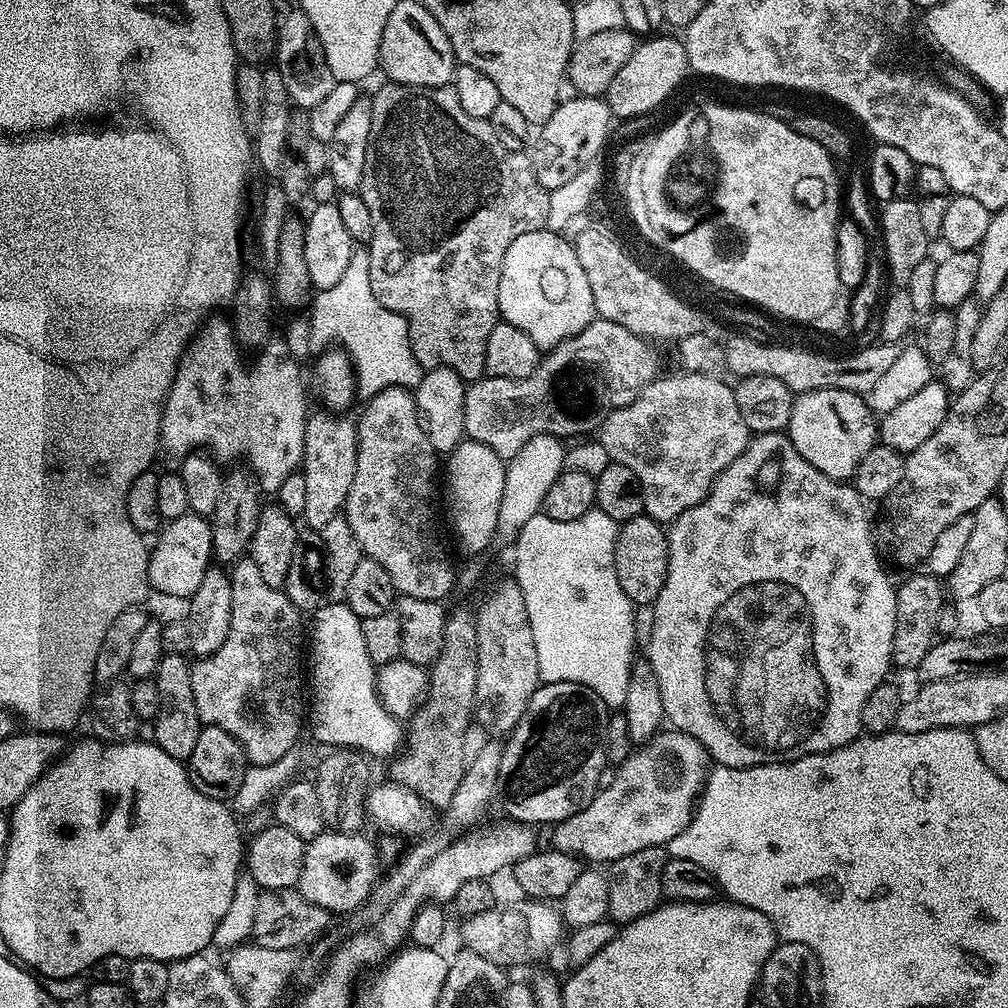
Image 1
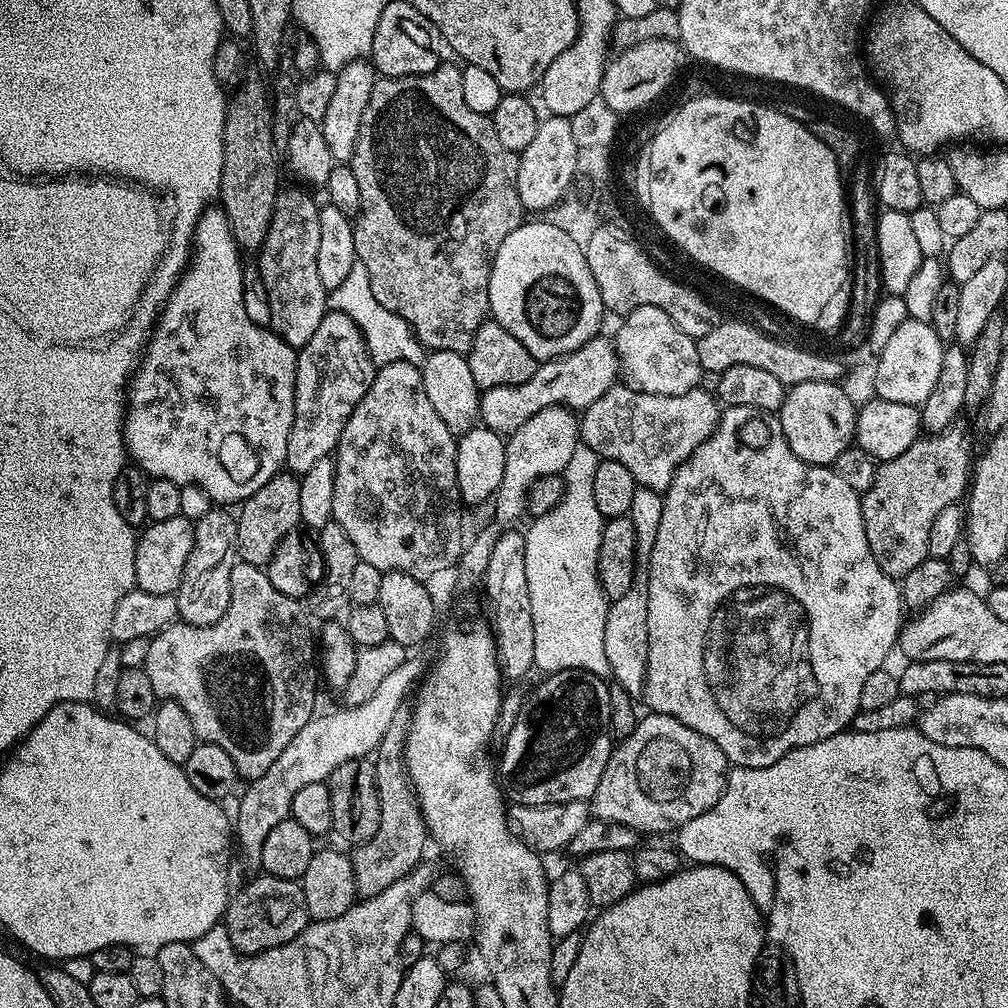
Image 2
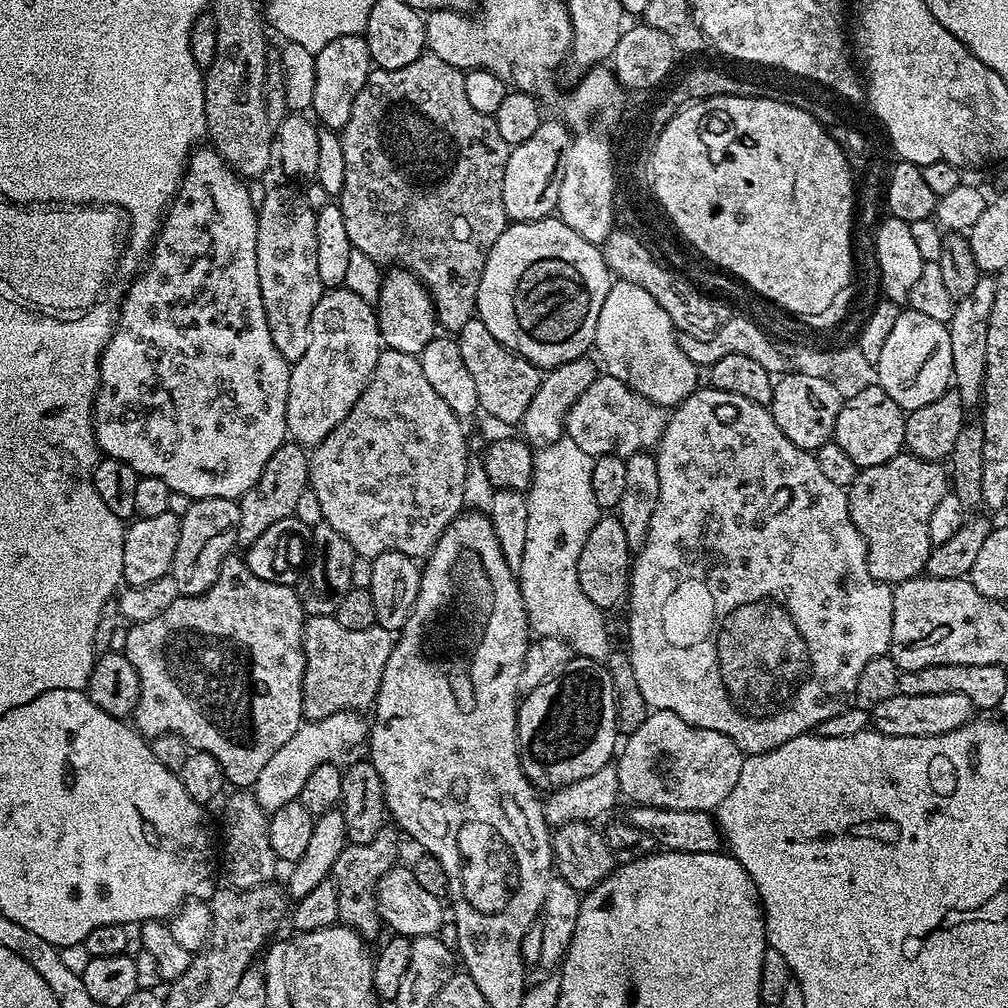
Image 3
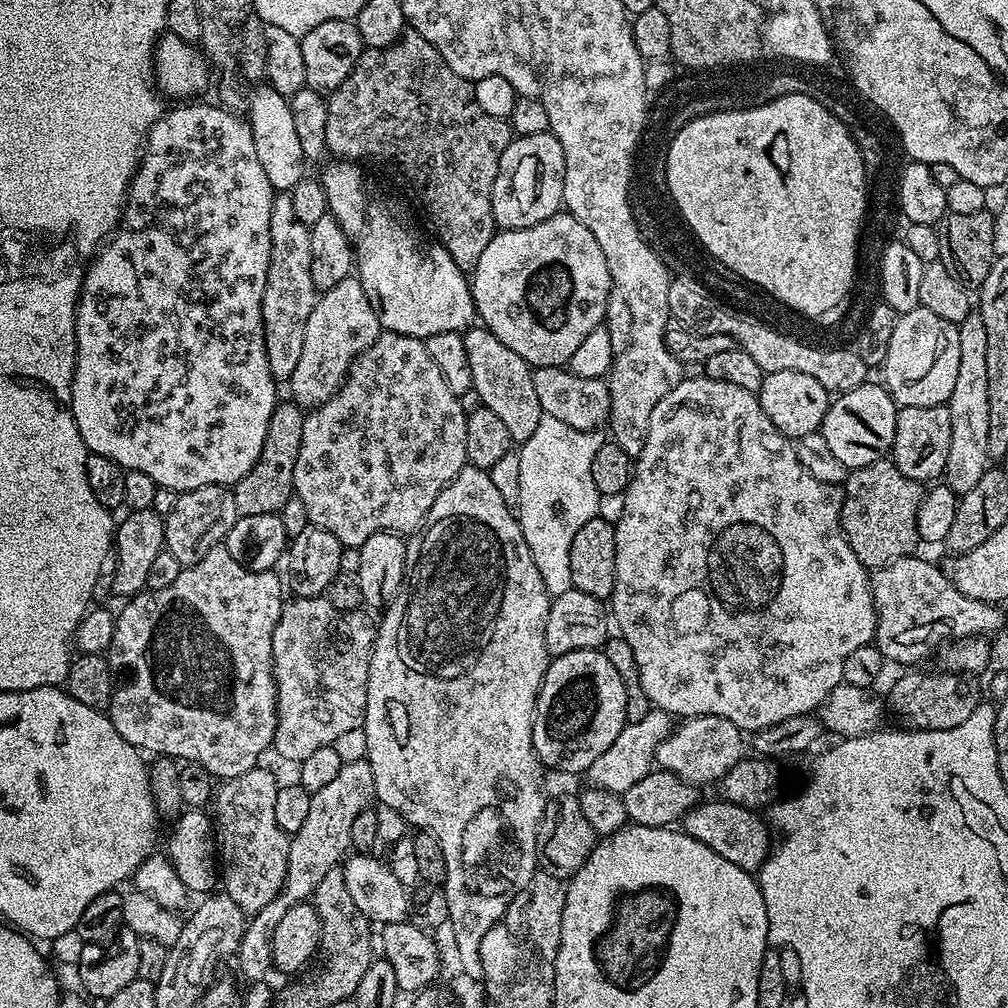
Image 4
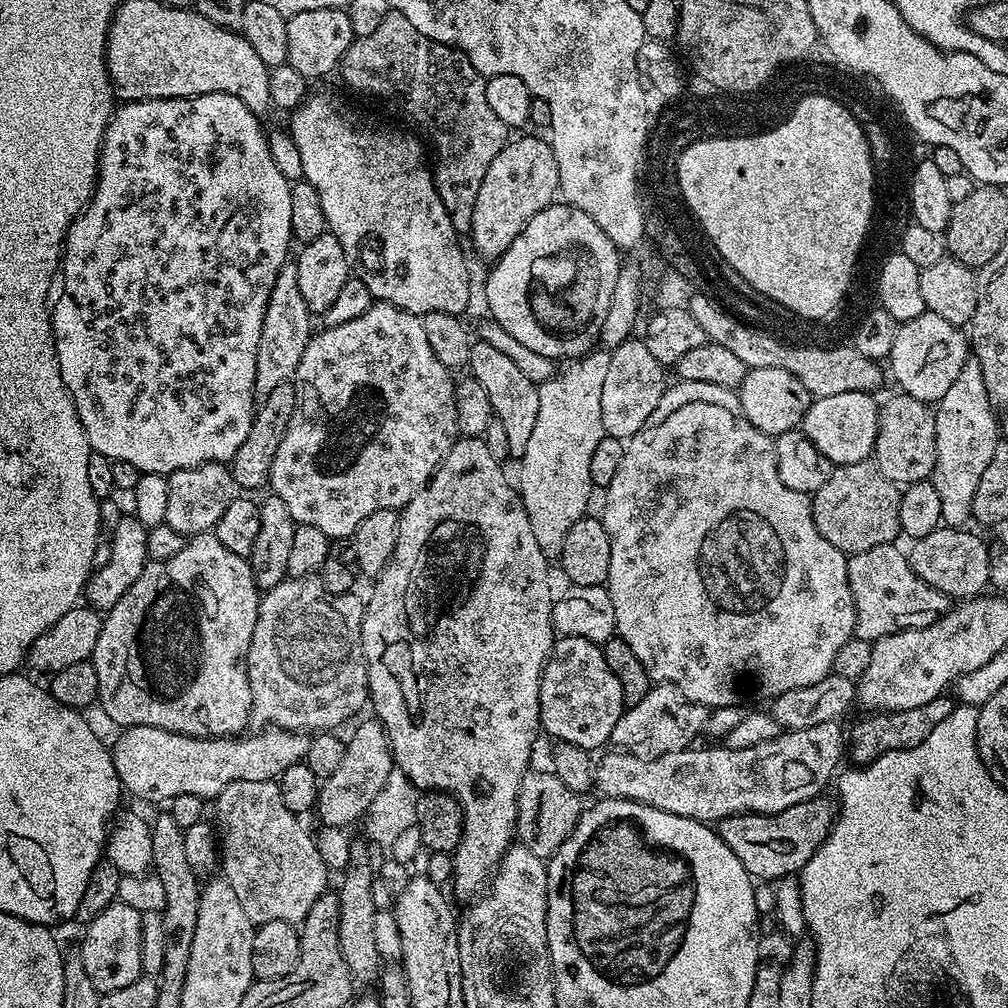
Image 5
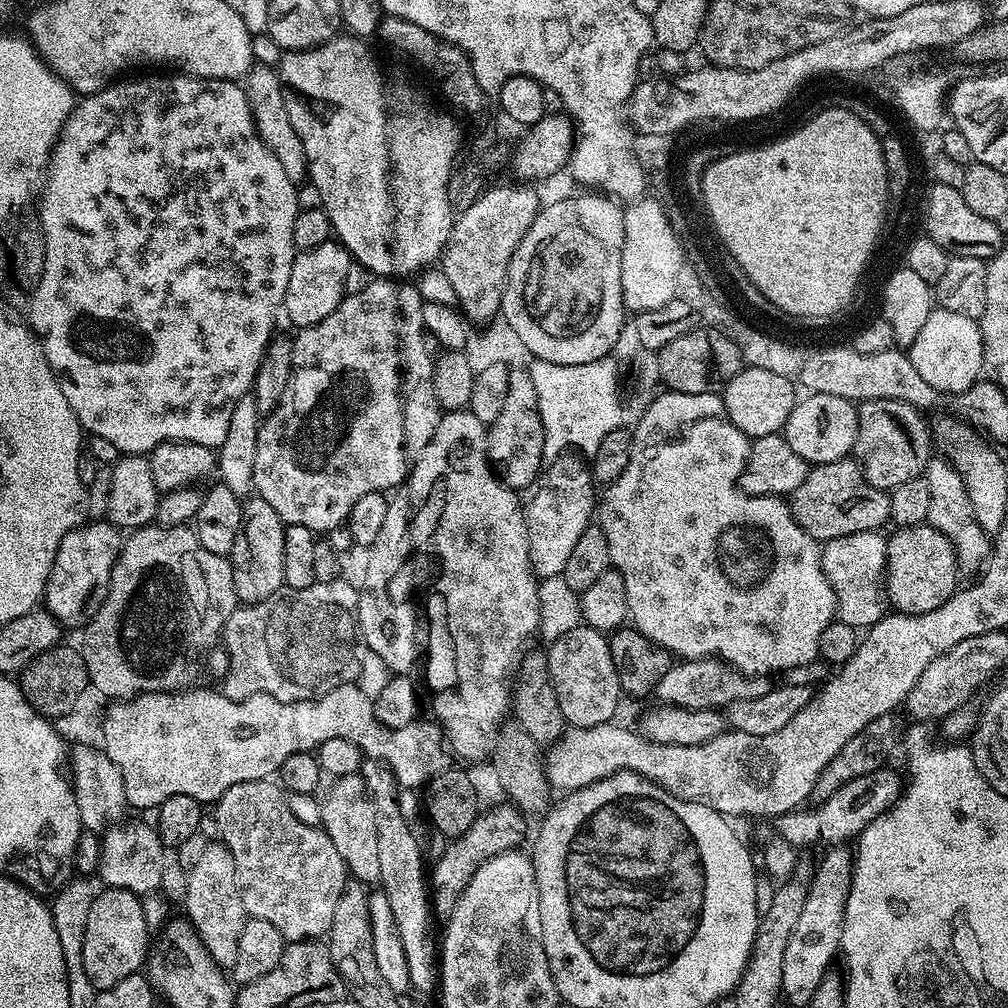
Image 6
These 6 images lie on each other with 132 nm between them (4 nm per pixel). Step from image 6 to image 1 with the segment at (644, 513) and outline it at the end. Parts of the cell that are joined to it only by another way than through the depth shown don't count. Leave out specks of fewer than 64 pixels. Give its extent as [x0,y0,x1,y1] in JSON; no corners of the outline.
[646,432,897,768]

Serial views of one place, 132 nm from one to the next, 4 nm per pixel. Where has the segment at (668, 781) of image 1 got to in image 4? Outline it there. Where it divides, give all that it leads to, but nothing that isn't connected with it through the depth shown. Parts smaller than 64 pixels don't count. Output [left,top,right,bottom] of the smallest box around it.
[655,716,746,786]

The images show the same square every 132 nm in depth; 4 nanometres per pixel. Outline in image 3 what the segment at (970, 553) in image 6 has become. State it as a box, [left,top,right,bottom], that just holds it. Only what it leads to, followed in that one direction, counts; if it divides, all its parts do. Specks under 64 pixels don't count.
[947,275,996,409]

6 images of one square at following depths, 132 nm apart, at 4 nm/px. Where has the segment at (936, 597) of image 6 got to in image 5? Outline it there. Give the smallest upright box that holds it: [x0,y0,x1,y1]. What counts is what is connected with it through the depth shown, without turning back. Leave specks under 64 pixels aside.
[910,526,992,601]

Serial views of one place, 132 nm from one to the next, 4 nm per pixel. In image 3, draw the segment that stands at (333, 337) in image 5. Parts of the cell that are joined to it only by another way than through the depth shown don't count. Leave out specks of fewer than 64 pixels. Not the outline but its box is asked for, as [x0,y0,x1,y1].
[308,347,470,558]

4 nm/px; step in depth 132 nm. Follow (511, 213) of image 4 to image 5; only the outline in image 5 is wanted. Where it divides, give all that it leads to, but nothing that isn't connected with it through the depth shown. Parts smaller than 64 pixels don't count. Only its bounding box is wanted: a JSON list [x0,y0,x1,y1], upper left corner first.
[470,136,559,262]

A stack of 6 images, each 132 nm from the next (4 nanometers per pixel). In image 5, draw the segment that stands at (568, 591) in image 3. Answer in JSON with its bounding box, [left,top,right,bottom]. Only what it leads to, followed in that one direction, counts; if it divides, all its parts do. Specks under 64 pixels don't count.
[518,350,611,558]

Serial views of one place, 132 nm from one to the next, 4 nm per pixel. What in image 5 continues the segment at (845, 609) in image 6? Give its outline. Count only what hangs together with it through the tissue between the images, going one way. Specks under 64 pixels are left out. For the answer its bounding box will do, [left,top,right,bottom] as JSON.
[848,543,950,641]

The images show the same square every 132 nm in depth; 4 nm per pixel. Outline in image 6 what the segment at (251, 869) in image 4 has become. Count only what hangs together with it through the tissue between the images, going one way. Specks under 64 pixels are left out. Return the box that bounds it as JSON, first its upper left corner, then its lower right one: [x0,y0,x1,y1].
[214,779,350,942]

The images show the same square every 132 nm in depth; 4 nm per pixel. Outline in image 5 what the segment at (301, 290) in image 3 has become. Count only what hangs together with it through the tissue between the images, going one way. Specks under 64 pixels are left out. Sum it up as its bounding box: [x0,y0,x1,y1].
[254,263,314,403]

